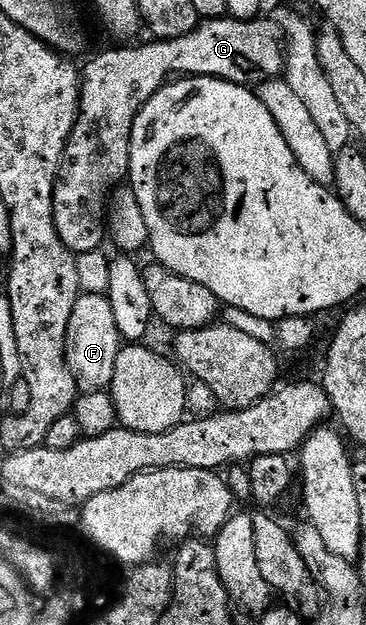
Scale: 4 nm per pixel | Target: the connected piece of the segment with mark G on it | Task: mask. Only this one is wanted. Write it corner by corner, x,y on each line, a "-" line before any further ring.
272,17
205,19
182,37
148,42
152,43
144,43
141,47
116,45
113,51
104,51
101,55
94,56
82,67
80,115
68,138
68,147
64,151
60,170
56,173
56,188
52,198
58,237
76,255
98,251
105,246
103,243
106,243
105,211
108,197
129,178
130,145
136,115
148,104
150,97
154,97
154,93
158,93
169,82
170,77
187,72
184,70
192,67
191,74
196,77
224,79
228,83
241,85
259,85
268,79
277,78
283,72
285,64
283,33

